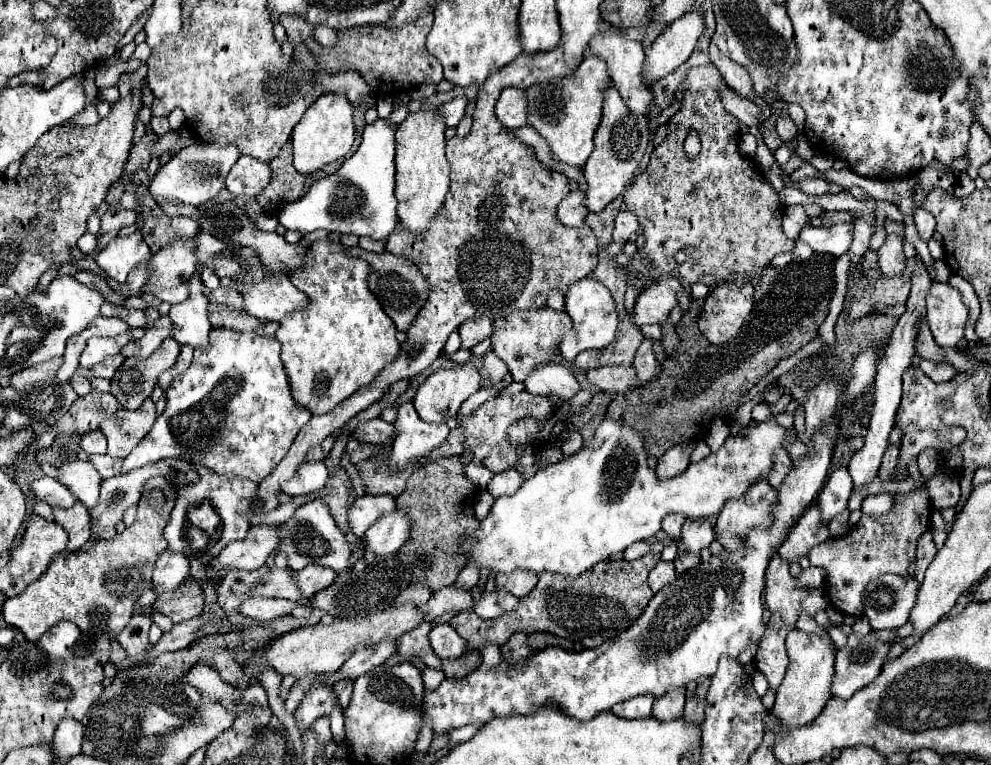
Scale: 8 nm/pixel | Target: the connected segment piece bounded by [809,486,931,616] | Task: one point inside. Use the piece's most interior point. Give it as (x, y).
(875, 546)

